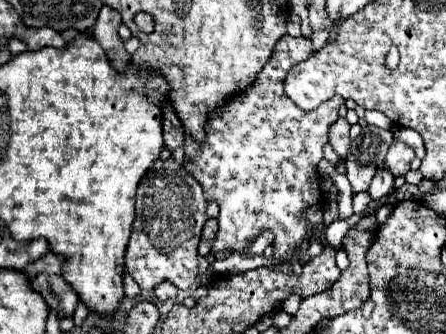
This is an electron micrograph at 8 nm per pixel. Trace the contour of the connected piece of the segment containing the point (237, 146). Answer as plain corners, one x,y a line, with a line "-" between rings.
285,35
273,49
267,67
259,73
255,85
251,85
239,101
227,103
221,111
207,123
207,137
205,143
195,143
191,137
185,137
185,161
183,165
203,187
205,199
215,201
221,207
219,213
219,233
213,243
213,251
235,249
243,251
251,245
263,229
271,229
275,233
275,241
271,243
275,249
275,257
289,257
295,255
303,259
309,243
305,241
305,233
309,227
323,231
323,191
321,191
321,177
317,175
317,163
323,159
323,145
329,141
327,133
331,123
339,117
339,107
345,103
341,95
331,97
319,109
303,111
299,109
283,91
287,71
315,53
315,45
305,37
289,37

